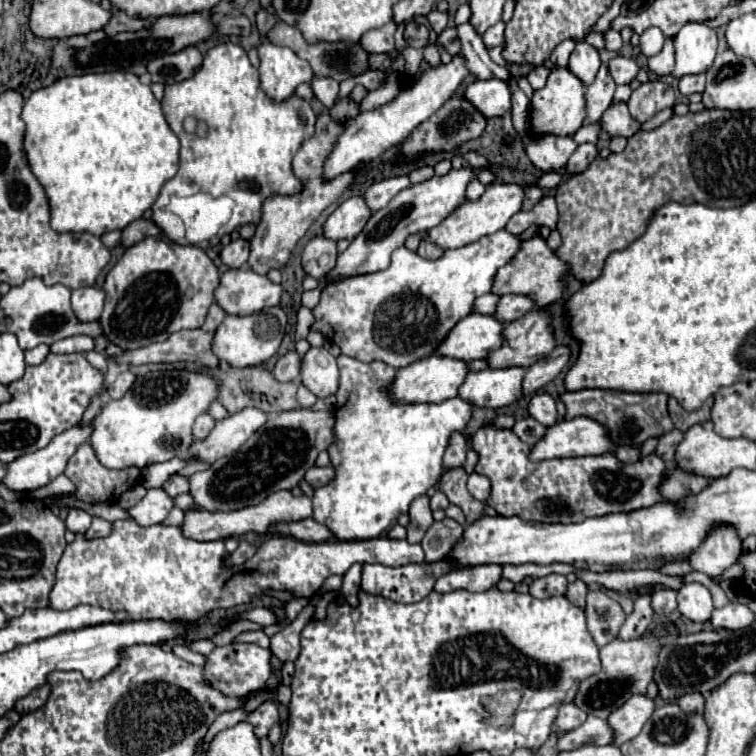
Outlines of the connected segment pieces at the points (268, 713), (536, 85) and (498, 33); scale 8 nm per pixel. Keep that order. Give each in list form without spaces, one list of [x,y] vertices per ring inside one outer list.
[[[265,701],[265,703],[261,703],[253,713],[249,713],[245,721],[251,723],[253,729],[255,729],[255,735],[257,735],[259,739],[263,739],[263,737],[269,733],[269,729],[279,721],[277,705],[271,703],[271,701]]]
[[[539,65],[539,67],[533,67],[527,75],[527,81],[531,83],[533,89],[541,89],[547,81],[547,75],[549,75],[549,69],[545,65]]]
[[[499,21],[495,25],[491,25],[491,29],[487,29],[483,33],[483,43],[487,49],[493,49],[493,47],[499,47],[505,43],[505,23]]]

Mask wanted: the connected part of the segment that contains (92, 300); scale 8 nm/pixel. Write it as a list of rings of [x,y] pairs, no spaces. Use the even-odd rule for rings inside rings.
[[[83,287],[71,291],[71,309],[79,321],[97,321],[105,303],[105,291],[95,287]]]

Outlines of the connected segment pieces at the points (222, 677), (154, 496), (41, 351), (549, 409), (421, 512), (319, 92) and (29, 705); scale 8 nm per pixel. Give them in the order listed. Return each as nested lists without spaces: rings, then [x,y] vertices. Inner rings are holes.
[[[229,643],[223,647],[215,647],[205,657],[203,677],[209,687],[221,691],[227,697],[247,697],[251,693],[261,691],[267,679],[271,677],[269,657],[271,657],[269,649],[261,649],[259,645],[251,645],[251,643]]]
[[[149,489],[147,495],[137,505],[127,509],[127,513],[131,513],[131,519],[135,523],[145,527],[161,523],[171,509],[173,509],[173,499],[163,489]]]
[[[37,345],[35,349],[25,351],[25,361],[27,365],[39,365],[43,363],[43,359],[49,355],[49,347],[47,345]]]
[[[537,393],[531,397],[529,407],[527,407],[529,415],[539,421],[545,427],[551,427],[557,423],[557,409],[555,409],[555,399],[549,393]]]
[[[427,495],[417,497],[417,499],[411,503],[409,515],[411,515],[411,523],[409,523],[409,527],[407,527],[407,541],[409,541],[409,543],[421,543],[423,535],[427,533],[427,529],[429,529],[431,523],[433,523],[431,509],[429,509],[429,497],[427,497]]]
[[[315,77],[311,79],[311,87],[315,91],[315,97],[325,105],[325,107],[333,107],[337,93],[339,93],[339,83],[333,77]]]
[[[43,685],[43,689],[35,689],[35,693],[29,693],[27,697],[23,697],[23,701],[19,701],[19,705],[15,705],[15,711],[19,715],[25,715],[25,713],[39,709],[47,701],[49,691],[51,691],[49,685]]]

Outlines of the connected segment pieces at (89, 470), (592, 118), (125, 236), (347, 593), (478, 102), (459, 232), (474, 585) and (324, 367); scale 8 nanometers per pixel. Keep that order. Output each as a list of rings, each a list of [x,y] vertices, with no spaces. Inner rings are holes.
[[[89,441],[79,445],[71,455],[65,475],[77,485],[75,497],[87,503],[115,503],[125,489],[133,487],[141,479],[141,471],[137,467],[129,467],[125,471],[103,467]]]
[[[601,65],[595,81],[585,89],[585,107],[587,107],[587,117],[583,121],[583,125],[595,123],[599,121],[599,117],[603,115],[603,111],[609,107],[609,103],[613,101],[613,93],[615,93],[615,81],[609,75],[607,67]]]
[[[137,219],[121,231],[121,245],[127,249],[127,247],[143,241],[145,237],[157,237],[157,235],[161,235],[161,231],[151,221]]]
[[[355,563],[343,577],[343,587],[341,587],[341,593],[343,597],[347,597],[347,601],[351,605],[357,605],[357,589],[359,589],[359,583],[361,583],[361,565]]]
[[[475,79],[469,83],[463,91],[463,97],[483,113],[483,117],[501,117],[511,109],[511,91],[505,81],[499,79],[487,79],[479,81]]]
[[[493,185],[477,201],[469,201],[469,199],[463,201],[463,205],[459,205],[459,209],[451,213],[451,217],[445,217],[435,229],[429,229],[423,237],[427,237],[427,241],[439,245],[441,249],[457,249],[457,247],[469,245],[479,237],[485,237],[503,229],[505,223],[517,211],[521,211],[523,197],[525,197],[525,189],[521,185]]]
[[[475,565],[475,569],[453,569],[451,573],[439,577],[433,589],[437,593],[449,593],[457,589],[487,591],[495,587],[499,579],[501,579],[499,565]]]
[[[311,347],[301,359],[301,381],[319,399],[335,393],[339,387],[335,357],[325,347]]]

